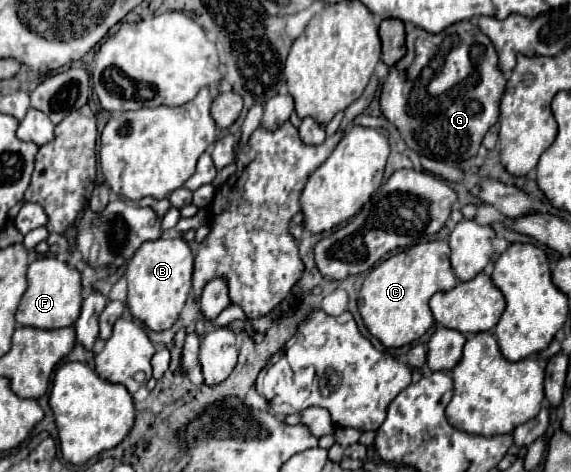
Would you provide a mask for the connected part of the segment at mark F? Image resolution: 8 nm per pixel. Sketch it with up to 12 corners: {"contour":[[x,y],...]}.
{"contour":[[53,255],[29,265],[17,323],[71,327],[81,275]]}

